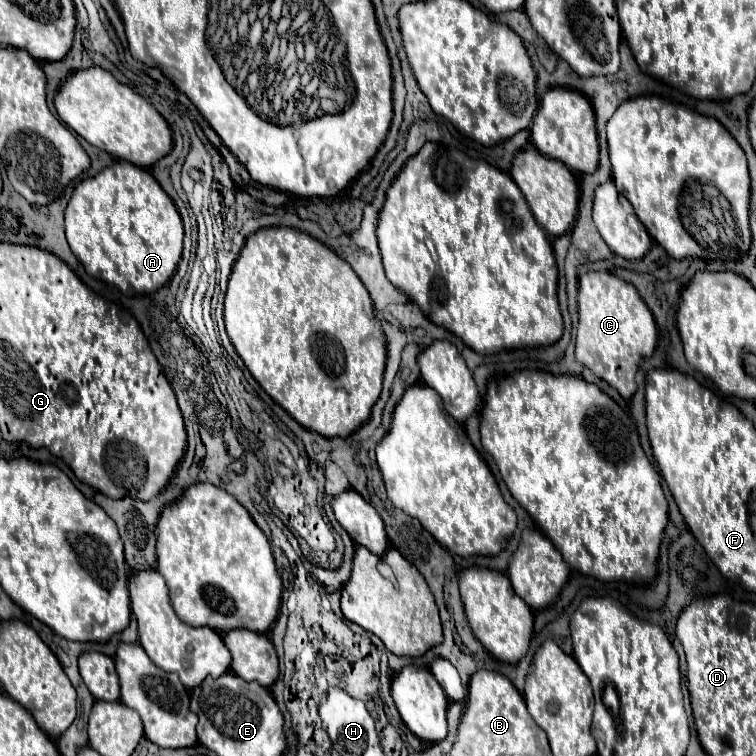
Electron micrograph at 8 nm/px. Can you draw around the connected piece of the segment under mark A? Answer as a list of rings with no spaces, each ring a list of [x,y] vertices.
[[[114,162],[100,174],[82,180],[66,206],[66,240],[74,256],[84,264],[90,276],[116,286],[128,296],[152,294],[168,284],[182,256],[182,238],[182,218],[170,196],[148,170],[130,162]]]

